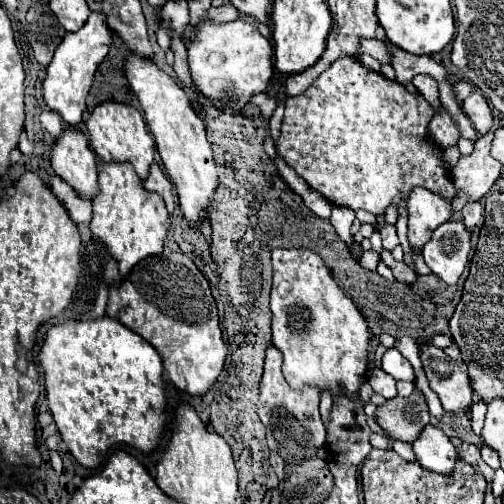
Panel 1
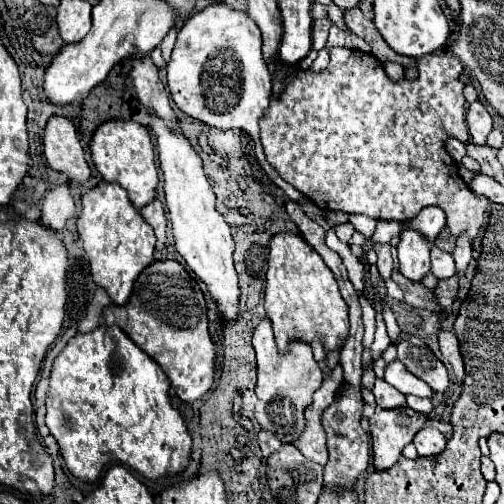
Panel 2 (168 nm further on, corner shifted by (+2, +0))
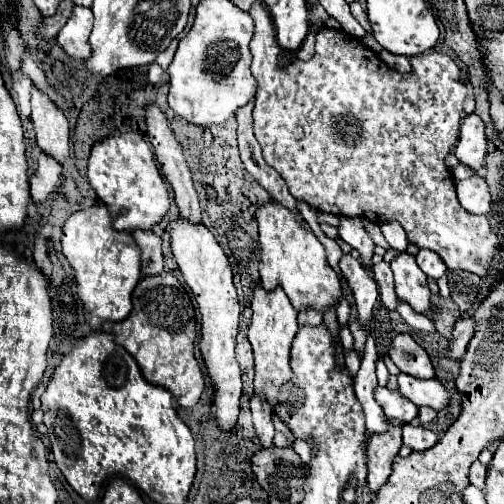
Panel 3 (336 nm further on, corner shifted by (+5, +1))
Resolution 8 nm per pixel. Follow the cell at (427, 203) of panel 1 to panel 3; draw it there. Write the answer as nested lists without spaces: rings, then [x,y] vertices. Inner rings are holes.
[[[400,253],[392,261],[392,273],[394,273],[398,299],[408,303],[416,313],[426,315],[432,307],[430,289],[426,283],[426,275],[416,265],[416,259],[412,255]]]

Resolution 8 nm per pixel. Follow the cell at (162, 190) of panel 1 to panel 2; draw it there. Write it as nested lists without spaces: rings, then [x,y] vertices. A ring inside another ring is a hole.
[[[153,198],[153,202],[149,202],[147,206],[141,208],[141,216],[155,228],[157,250],[161,250],[163,244],[165,244],[165,228],[167,228],[167,214],[165,214],[161,200]]]

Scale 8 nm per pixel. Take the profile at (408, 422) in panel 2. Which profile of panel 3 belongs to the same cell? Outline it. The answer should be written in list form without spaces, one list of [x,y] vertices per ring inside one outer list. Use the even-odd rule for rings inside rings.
[[[390,425],[382,435],[372,435],[368,441],[368,489],[376,493],[392,473],[392,461],[402,447],[402,427]]]

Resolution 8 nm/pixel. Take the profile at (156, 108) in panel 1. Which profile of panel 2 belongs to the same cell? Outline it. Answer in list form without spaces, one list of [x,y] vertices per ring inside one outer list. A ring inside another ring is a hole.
[[[151,112],[151,128],[157,138],[159,164],[165,182],[163,190],[175,236],[175,248],[183,256],[187,266],[207,284],[207,290],[219,304],[221,316],[225,320],[231,320],[239,312],[239,284],[237,284],[237,272],[233,268],[235,244],[229,232],[229,224],[225,222],[223,214],[215,208],[215,194],[213,186],[205,176],[203,160],[181,130],[171,130],[153,112]]]

